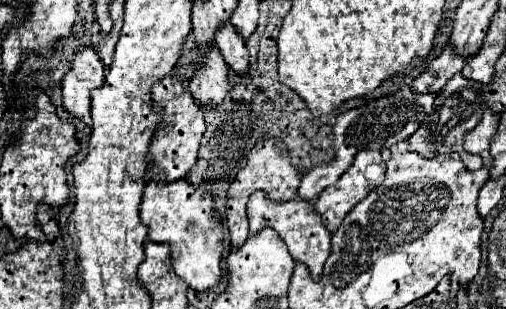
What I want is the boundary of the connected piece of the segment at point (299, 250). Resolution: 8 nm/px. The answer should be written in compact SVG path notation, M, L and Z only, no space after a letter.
M257 191L249 197L247 203L247 215L249 215L249 231L257 233L263 227L273 227L277 235L287 243L289 253L293 255L295 261L303 261L309 271L313 281L321 279L323 263L331 253L331 231L323 225L321 215L315 211L315 205L305 199L289 199L289 201L269 201L265 193Z

